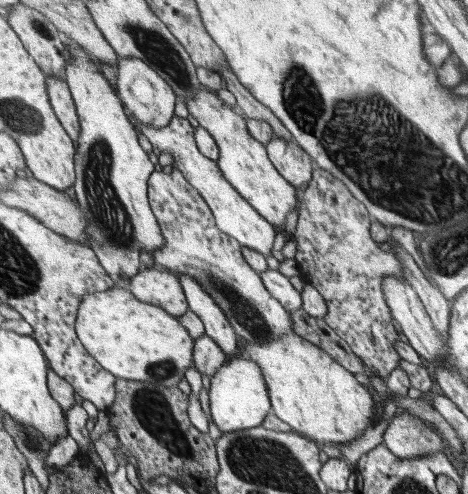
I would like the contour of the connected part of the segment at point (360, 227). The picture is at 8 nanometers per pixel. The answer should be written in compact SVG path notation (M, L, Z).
M315 166L314 179L309 185L307 185L304 199L301 204L296 231L291 236L291 238L295 239L297 242L297 251L294 258L297 262L297 266L302 276L305 276L307 282L314 285L328 302L330 311L325 318L327 324L329 324L329 326L337 332L341 339L344 339L349 345L351 345L353 352L355 352L355 354L364 361L364 364L371 373L385 380L390 371L397 367L397 363L399 363L400 358L399 354L395 350L395 343L398 340L397 332L395 332L392 313L385 302L383 293L383 280L385 276L396 276L397 278L402 278L404 276L402 273L400 259L396 256L396 250L393 249L389 243L378 243L371 240L371 236L369 236L369 209L349 190L348 185L346 185L342 180L339 180L336 176L333 176L332 172L329 172L319 166Z

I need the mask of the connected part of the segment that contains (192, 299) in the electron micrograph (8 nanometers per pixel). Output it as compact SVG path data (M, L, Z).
M183 272L177 273L177 276L180 277L187 295L190 310L203 322L205 333L215 340L225 355L235 354L239 350L239 338L224 309L208 292L205 292L204 285L199 280Z

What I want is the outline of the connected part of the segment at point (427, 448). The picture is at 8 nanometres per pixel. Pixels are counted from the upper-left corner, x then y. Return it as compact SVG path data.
M395 412L387 429L383 432L382 444L390 453L401 459L415 459L423 457L423 455L431 455L431 452L437 450L443 450L444 442L431 424L419 420L417 417L412 417L408 412Z

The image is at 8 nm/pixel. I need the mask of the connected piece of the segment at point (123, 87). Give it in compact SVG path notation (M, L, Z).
M120 56L117 62L117 72L119 74L118 93L124 101L126 110L137 118L137 121L155 128L163 128L171 124L175 118L175 104L177 104L178 96L172 85L152 65L132 56Z

